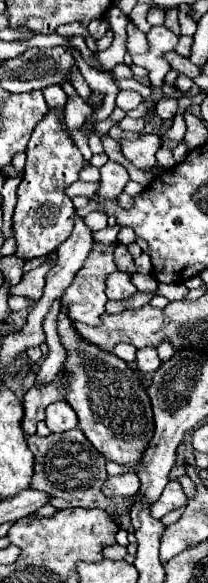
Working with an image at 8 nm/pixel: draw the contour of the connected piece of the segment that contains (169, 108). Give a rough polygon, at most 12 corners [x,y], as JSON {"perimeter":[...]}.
{"perimeter":[[175,98],[159,100],[155,112],[161,120],[177,114]]}

